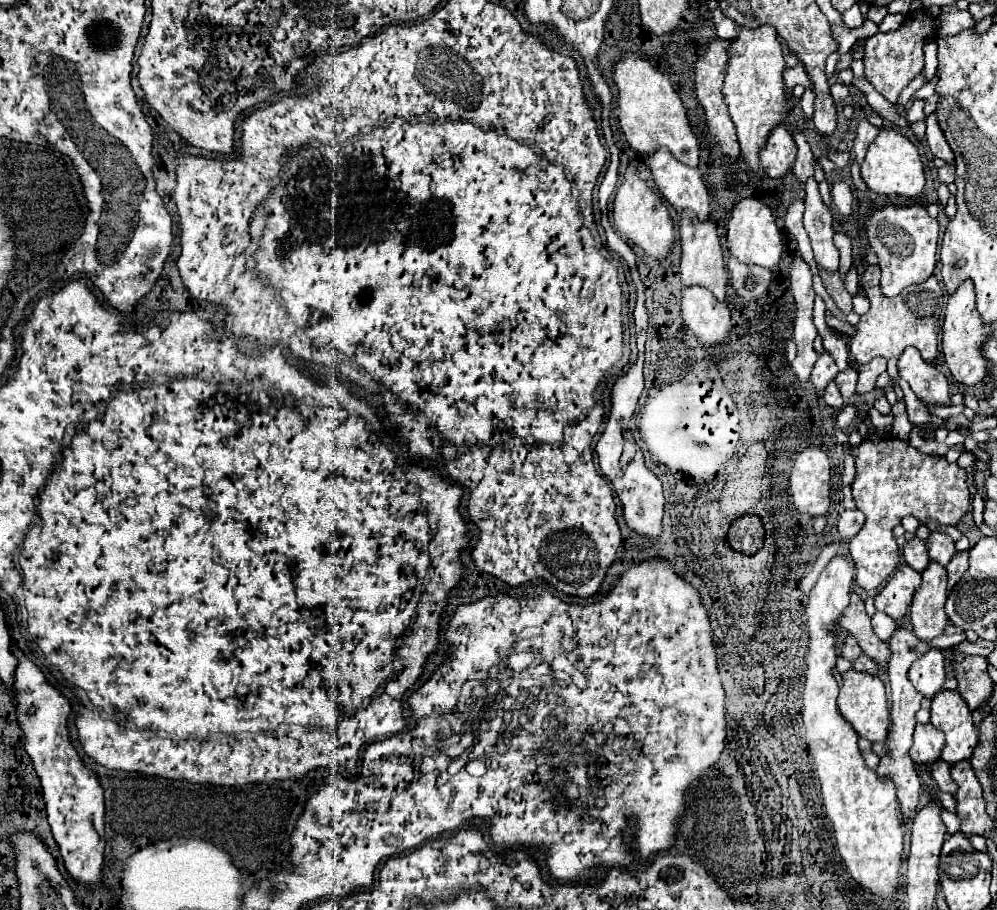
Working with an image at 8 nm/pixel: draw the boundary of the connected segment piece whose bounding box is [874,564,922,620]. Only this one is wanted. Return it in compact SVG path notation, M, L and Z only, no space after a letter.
M902 564L892 574L892 578L888 578L886 586L876 594L876 610L888 614L894 620L900 620L908 612L908 606L912 604L912 596L920 586L920 580L920 572L916 572L908 564Z

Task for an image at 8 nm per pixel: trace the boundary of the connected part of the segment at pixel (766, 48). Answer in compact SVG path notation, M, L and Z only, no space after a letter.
M762 24L754 30L740 26L738 36L734 40L728 40L728 68L726 68L726 82L724 82L726 104L730 108L730 118L736 124L736 130L738 130L738 142L740 142L742 154L744 154L748 166L758 174L762 172L760 162L758 162L758 152L764 146L768 132L776 124L782 124L788 116L788 106L786 106L784 90L782 90L782 72L784 72L784 56L782 56L782 50L780 50L776 30L772 26Z

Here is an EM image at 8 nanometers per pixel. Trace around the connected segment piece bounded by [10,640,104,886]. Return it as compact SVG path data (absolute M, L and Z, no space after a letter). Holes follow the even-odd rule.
M14 640L10 648L12 654L18 658L12 684L18 726L24 732L24 748L42 784L42 794L54 840L60 846L66 870L80 884L96 886L100 882L104 854L104 788L100 786L98 774L84 766L84 760L80 758L70 740L70 700L46 680L44 672L18 648ZM30 710L34 710L34 714L28 714Z

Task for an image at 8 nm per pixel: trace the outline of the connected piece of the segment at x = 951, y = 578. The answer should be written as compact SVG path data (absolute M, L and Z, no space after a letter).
M964 550L964 552L958 552L954 556L954 560L946 566L948 570L948 590L952 590L952 586L962 578L962 574L968 570L968 552L970 550Z

